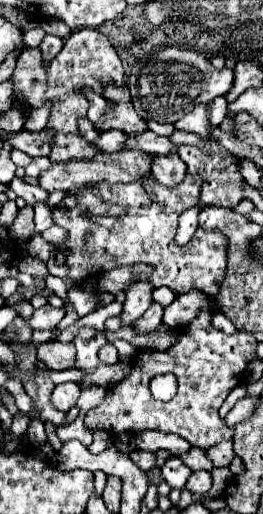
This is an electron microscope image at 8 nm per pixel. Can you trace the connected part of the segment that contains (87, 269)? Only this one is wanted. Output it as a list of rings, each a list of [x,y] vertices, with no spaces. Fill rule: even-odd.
[[[186,175],[186,179],[174,187],[174,189],[168,189],[160,183],[154,185],[154,195],[156,199],[152,201],[142,183],[116,183],[116,185],[110,185],[110,183],[98,183],[94,189],[88,189],[88,191],[82,191],[80,197],[64,197],[64,205],[56,207],[54,209],[54,221],[64,227],[68,231],[68,241],[58,245],[58,249],[66,251],[66,265],[70,267],[68,271],[68,277],[74,281],[74,283],[82,283],[82,279],[86,277],[96,277],[100,275],[102,271],[110,271],[110,269],[116,269],[116,267],[122,267],[122,265],[132,265],[132,263],[150,263],[154,265],[154,273],[150,281],[154,287],[170,287],[174,293],[184,293],[184,291],[190,291],[190,289],[200,289],[202,293],[206,295],[216,295],[218,293],[218,287],[224,279],[224,271],[226,271],[226,237],[218,231],[202,231],[198,229],[196,235],[190,239],[188,245],[184,247],[178,247],[174,245],[174,233],[176,233],[176,227],[178,227],[178,215],[188,209],[188,207],[194,207],[198,203],[198,197],[200,197],[200,179],[192,177],[192,175]],[[88,209],[92,211],[94,215],[120,215],[124,213],[124,217],[120,217],[120,221],[112,227],[112,229],[106,229],[106,227],[100,227],[100,225],[94,225],[90,223],[88,219],[82,217],[82,211]]]

